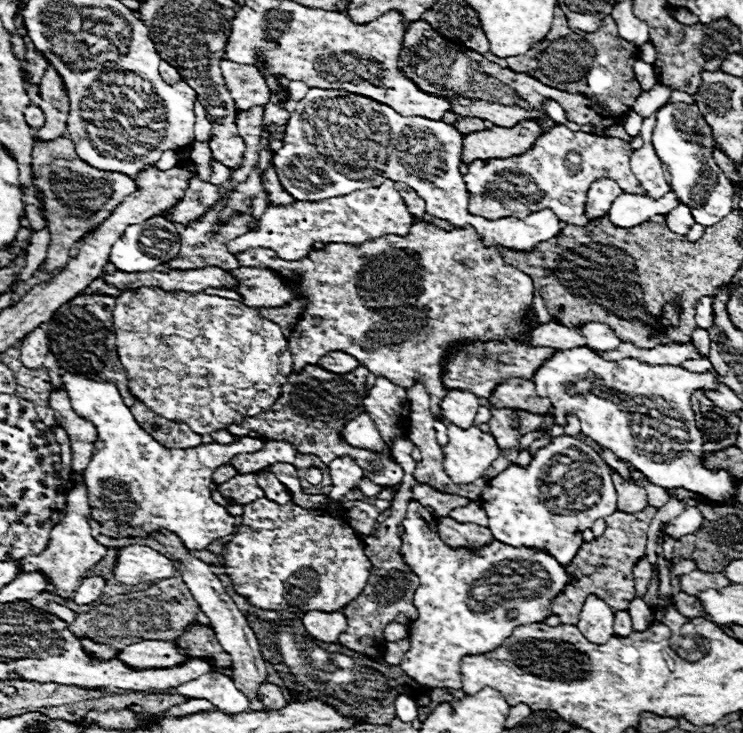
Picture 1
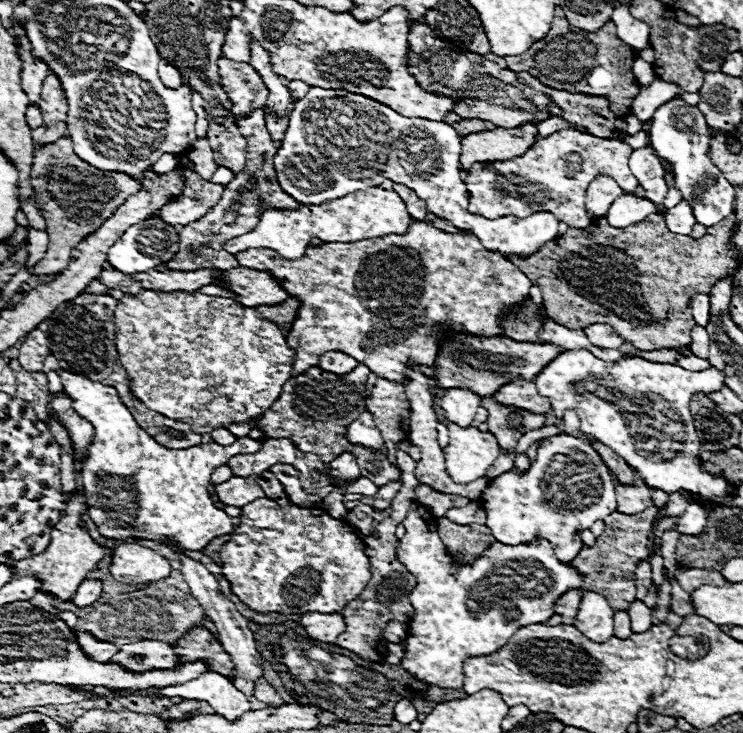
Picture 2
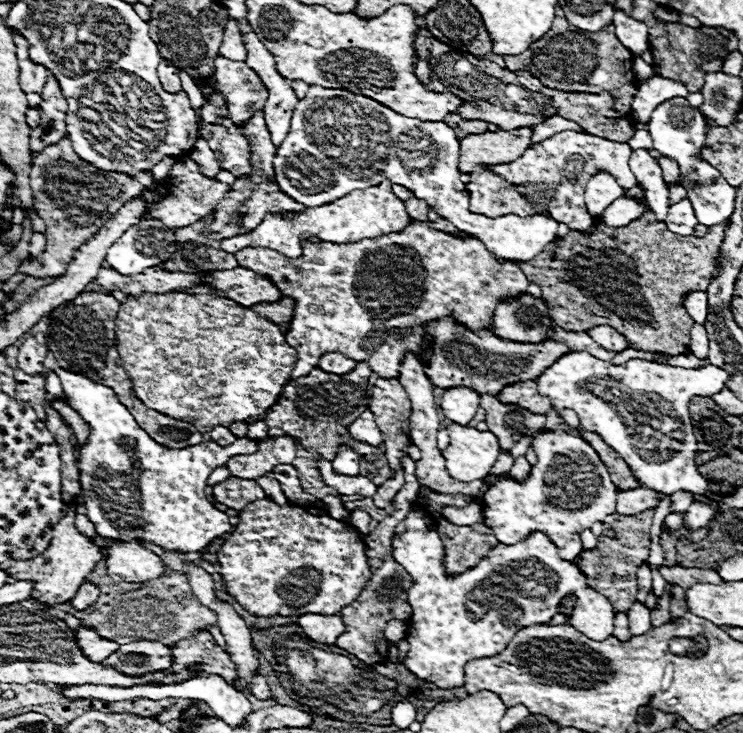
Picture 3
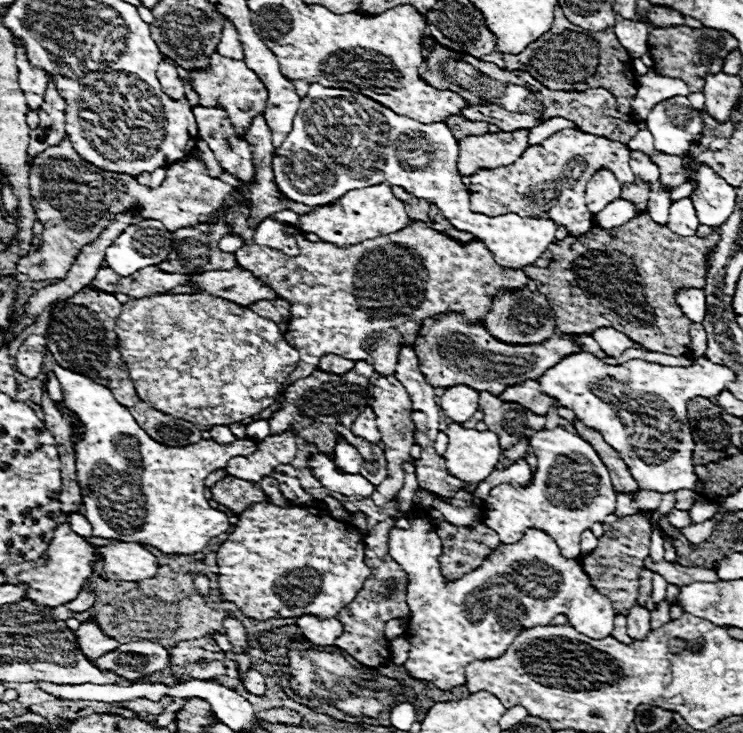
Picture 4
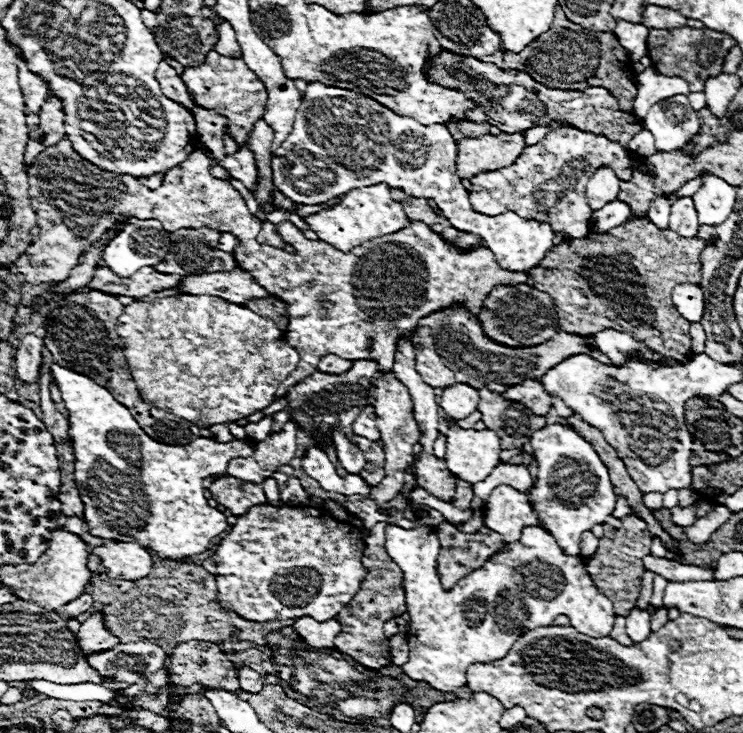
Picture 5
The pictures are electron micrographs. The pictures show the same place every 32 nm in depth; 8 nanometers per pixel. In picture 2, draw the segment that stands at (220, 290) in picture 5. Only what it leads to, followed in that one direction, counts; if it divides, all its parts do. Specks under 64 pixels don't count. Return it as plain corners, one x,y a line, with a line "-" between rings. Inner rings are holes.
236,268
224,272
224,284
222,288
236,294
236,300
240,300
244,306
274,306
290,298
290,294
276,284
272,274
262,270
248,270
248,268

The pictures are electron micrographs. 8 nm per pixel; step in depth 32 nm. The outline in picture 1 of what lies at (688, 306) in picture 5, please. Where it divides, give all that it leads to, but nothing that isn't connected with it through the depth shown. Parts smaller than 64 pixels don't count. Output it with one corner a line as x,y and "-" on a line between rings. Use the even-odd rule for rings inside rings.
702,296
696,304
696,324
704,330
708,330
714,324
714,310
712,310
712,298

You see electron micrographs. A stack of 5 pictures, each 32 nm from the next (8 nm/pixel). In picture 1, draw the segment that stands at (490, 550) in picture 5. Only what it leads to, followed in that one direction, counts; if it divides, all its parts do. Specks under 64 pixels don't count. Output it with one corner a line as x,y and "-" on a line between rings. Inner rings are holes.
438,518
438,532
440,538
448,546
468,546
468,548
482,548
484,544
492,542
492,534
488,528
478,524
460,524
454,518

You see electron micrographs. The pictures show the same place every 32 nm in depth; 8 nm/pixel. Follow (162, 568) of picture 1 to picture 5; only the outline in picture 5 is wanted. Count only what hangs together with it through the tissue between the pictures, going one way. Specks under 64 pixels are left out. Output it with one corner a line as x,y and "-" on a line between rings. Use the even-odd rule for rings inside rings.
110,540
102,546
94,546
92,554
96,554
102,560
104,572
112,580
132,580
134,582
138,578
146,578
154,566
150,552
136,542

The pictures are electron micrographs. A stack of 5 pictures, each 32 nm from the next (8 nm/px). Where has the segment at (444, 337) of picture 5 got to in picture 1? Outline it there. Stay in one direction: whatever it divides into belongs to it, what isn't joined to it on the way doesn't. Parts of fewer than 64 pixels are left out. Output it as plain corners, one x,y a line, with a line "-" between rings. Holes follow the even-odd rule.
484,342
484,344
464,344
460,350
452,352
446,366
444,384
446,388
472,390
480,398
488,398
492,390
508,378
532,378
544,360
548,360
556,350
548,346
530,348
528,344
516,342

